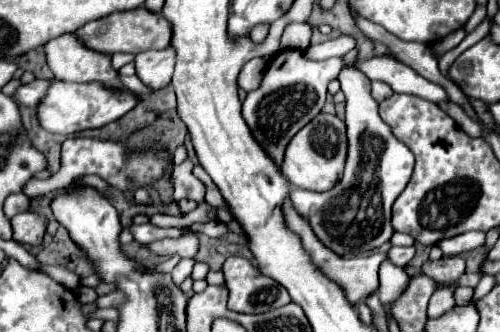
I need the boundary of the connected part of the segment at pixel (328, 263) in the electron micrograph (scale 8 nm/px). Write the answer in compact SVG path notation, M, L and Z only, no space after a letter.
M286 200L284 202L284 218L286 218L286 224L302 238L302 244L304 244L304 248L310 252L310 256L312 256L312 260L314 260L314 264L318 266L318 268L322 268L322 272L328 276L328 278L332 278L334 282L338 282L344 290L346 290L346 298L352 302L352 304L358 304L360 300L364 300L368 294L372 294L376 288L378 288L378 266L380 266L380 262L386 258L386 254L376 254L376 256L366 256L366 258L342 258L342 256L338 256L338 254L334 254L330 248L326 248L320 240L316 240L314 238L314 232L312 232L312 228L310 228L310 224L292 208L292 202L290 200Z

